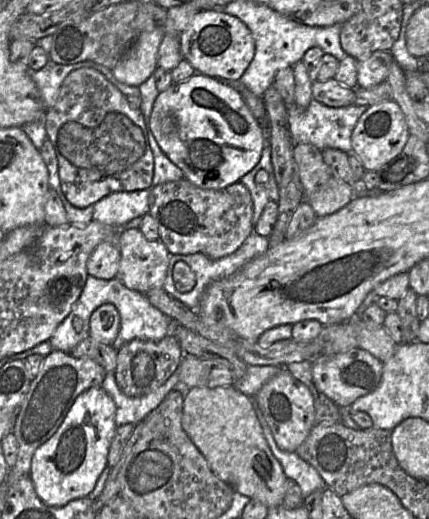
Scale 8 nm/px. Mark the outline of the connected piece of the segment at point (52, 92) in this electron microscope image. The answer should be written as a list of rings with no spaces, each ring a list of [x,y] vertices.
[[[49,59],[42,69],[31,73],[32,79],[41,94],[43,106],[46,110],[55,104],[64,79],[72,71],[80,68],[93,68],[98,70],[125,96],[141,96],[138,86],[129,86],[119,82],[114,77],[112,70],[103,65],[93,61],[82,61],[71,65],[63,65],[57,64]]]

